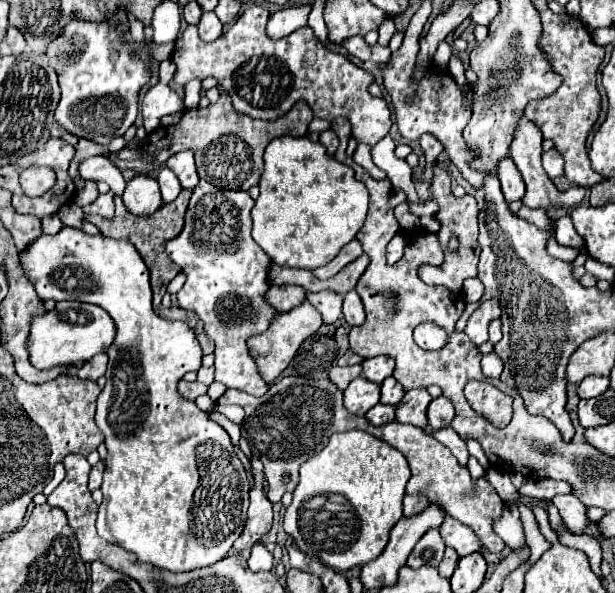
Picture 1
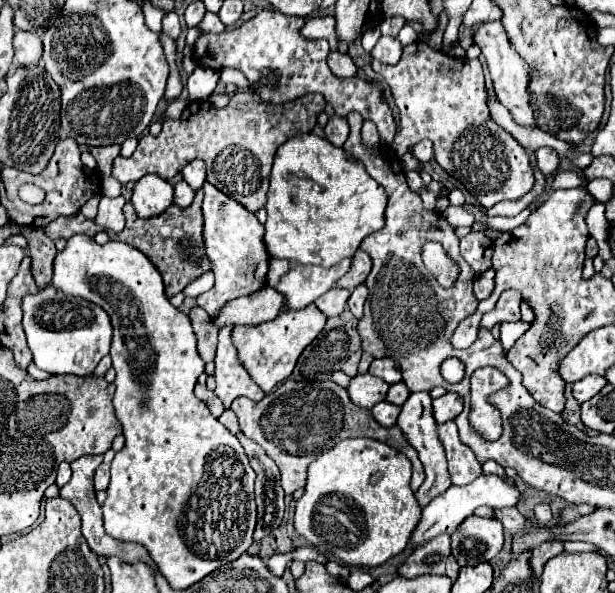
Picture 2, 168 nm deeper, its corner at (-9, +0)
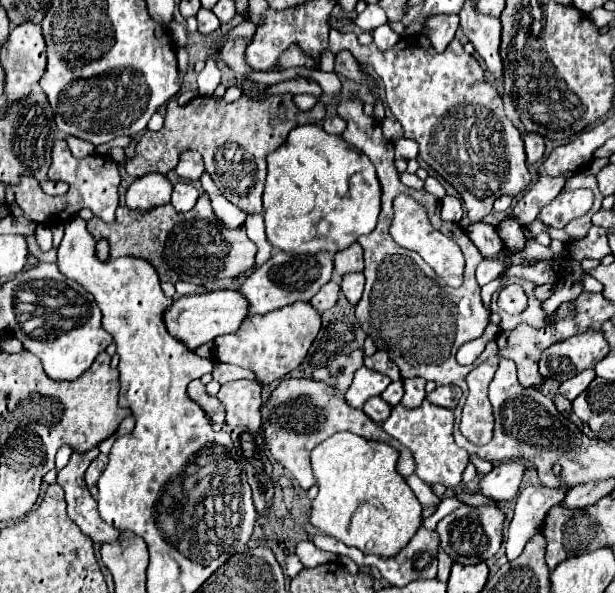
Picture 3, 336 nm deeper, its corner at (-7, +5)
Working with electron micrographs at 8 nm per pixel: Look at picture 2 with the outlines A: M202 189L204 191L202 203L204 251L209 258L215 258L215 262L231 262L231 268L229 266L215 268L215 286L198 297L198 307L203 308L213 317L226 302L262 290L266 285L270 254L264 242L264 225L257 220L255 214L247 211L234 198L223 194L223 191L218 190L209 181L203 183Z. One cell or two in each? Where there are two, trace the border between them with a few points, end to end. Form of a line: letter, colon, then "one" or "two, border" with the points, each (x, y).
A: one

